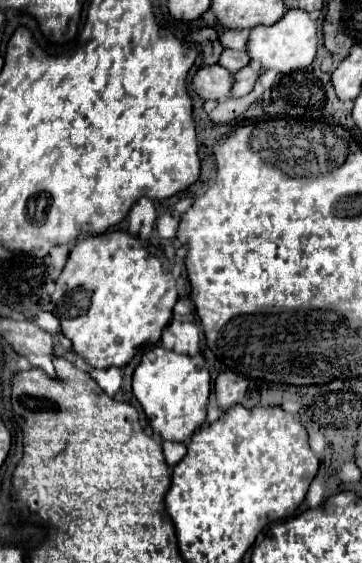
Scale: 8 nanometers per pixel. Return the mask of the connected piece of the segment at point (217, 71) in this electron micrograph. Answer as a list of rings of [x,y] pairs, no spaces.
[[[220,65],[202,67],[192,81],[194,91],[202,99],[216,99],[216,101],[228,99],[232,95],[232,83],[234,83],[232,73]]]

